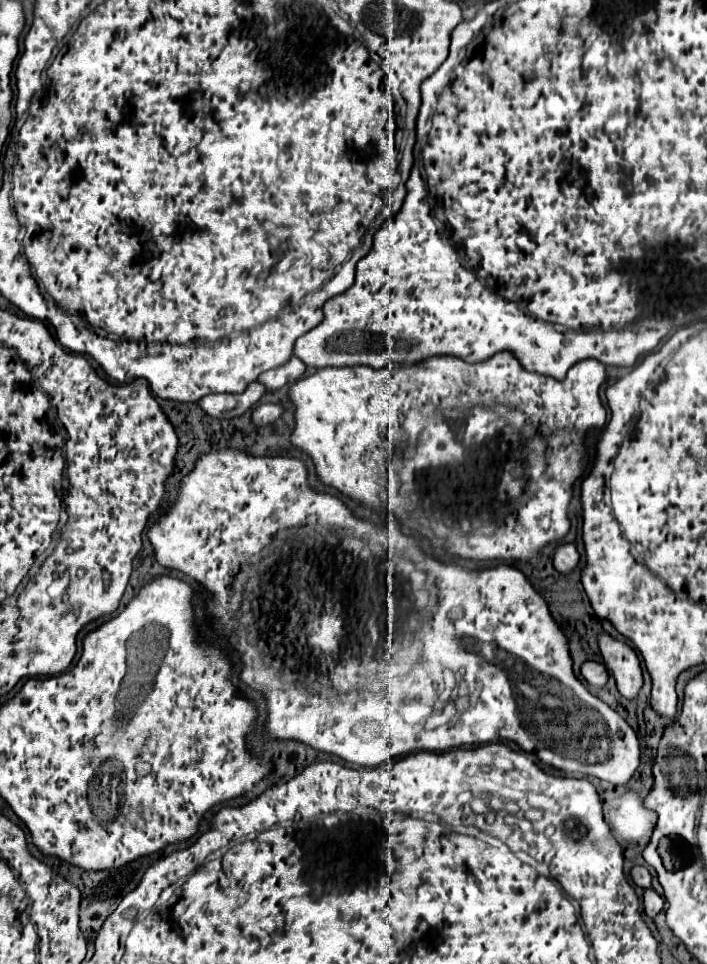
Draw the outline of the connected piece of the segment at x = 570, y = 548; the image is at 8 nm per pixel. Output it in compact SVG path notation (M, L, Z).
M562 545L554 553L554 569L560 573L572 573L580 563L580 553L574 545Z

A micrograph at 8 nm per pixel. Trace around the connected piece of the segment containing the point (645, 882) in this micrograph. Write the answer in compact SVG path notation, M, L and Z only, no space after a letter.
M632 867L630 877L632 877L632 881L634 881L638 887L650 889L650 879L652 879L652 875L650 875L650 871L648 871L646 867Z

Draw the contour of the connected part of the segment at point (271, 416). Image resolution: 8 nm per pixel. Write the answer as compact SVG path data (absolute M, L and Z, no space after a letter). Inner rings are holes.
M262 403L252 411L252 423L256 427L264 427L270 425L272 421L276 421L282 415L282 407L274 405L274 403Z

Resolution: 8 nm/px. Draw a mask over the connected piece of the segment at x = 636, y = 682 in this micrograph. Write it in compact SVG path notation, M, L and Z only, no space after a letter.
M604 631L598 633L598 647L606 669L616 679L618 691L626 699L634 699L642 687L642 669L634 649Z

